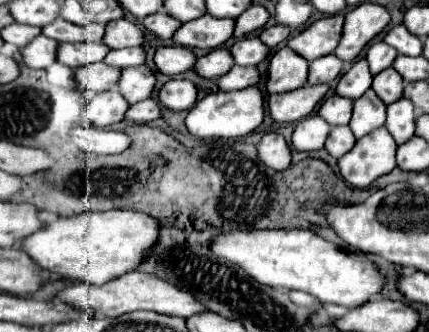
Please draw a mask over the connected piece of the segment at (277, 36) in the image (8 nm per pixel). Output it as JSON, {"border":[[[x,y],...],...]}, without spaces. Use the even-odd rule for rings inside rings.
{"border":[[[271,25],[271,27],[265,27],[259,35],[259,39],[269,47],[269,49],[275,49],[277,45],[281,45],[283,41],[287,41],[287,37],[291,35],[291,29],[289,27],[283,27],[283,25]]]}

